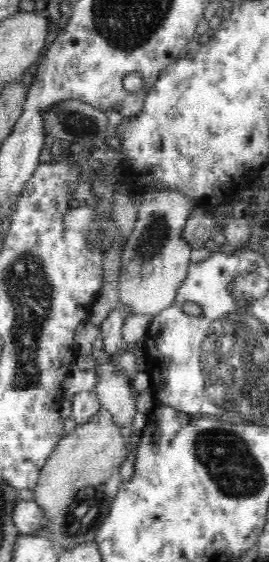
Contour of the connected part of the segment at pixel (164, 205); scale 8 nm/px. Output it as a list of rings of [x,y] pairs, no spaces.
[[[152,188],[141,197],[135,228],[129,235],[122,261],[119,302],[130,314],[156,317],[168,309],[178,295],[178,287],[184,281],[192,246],[184,242],[183,229],[194,209],[194,203],[180,192]]]

